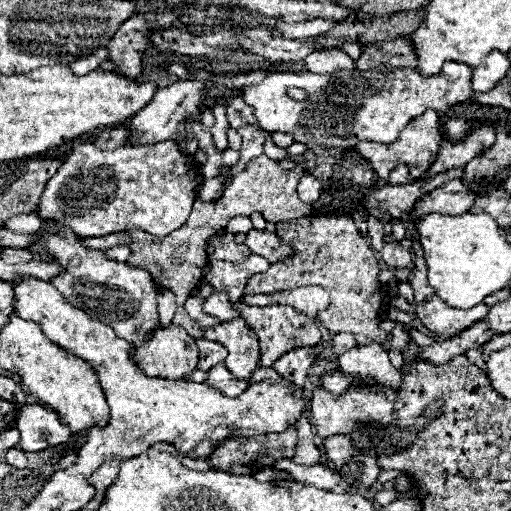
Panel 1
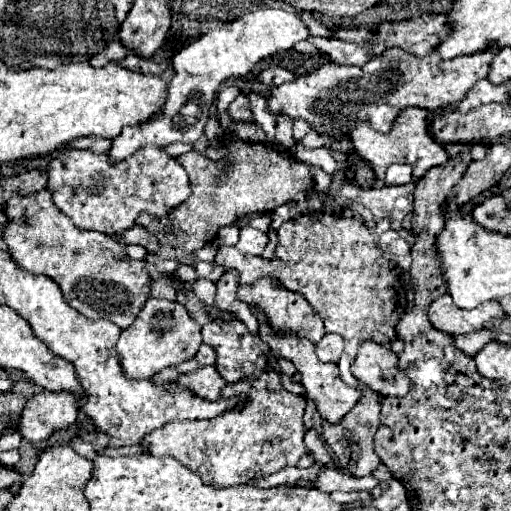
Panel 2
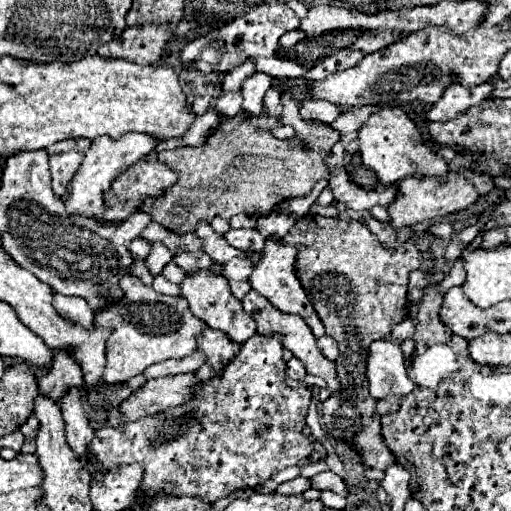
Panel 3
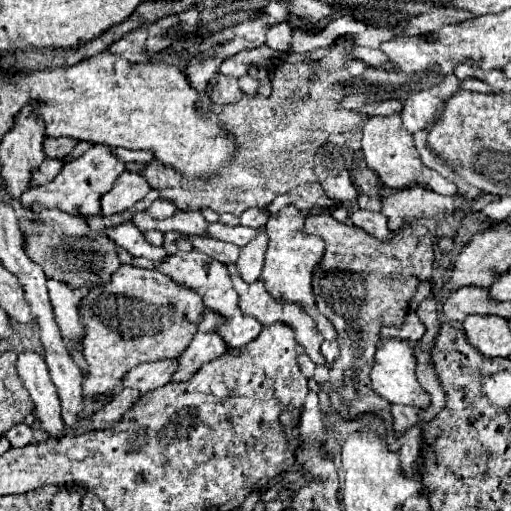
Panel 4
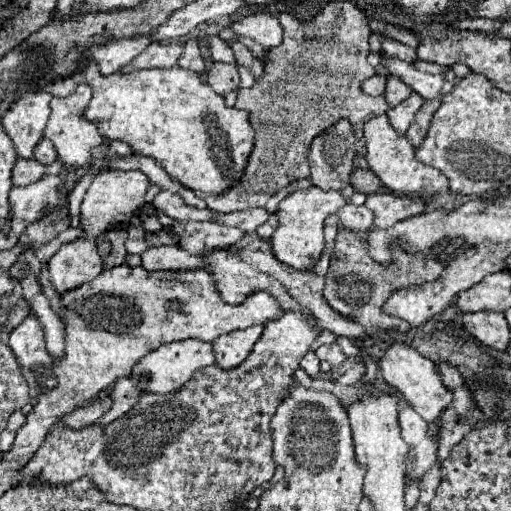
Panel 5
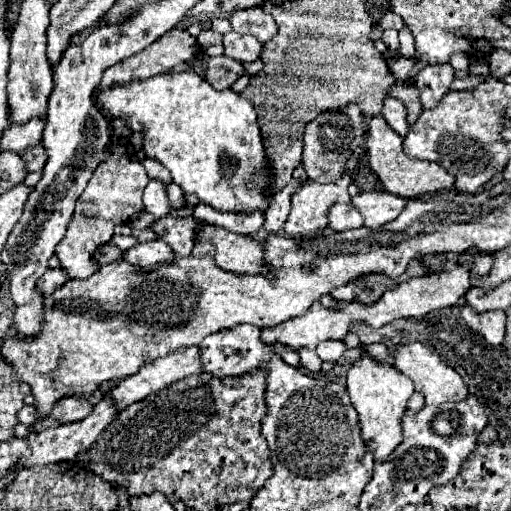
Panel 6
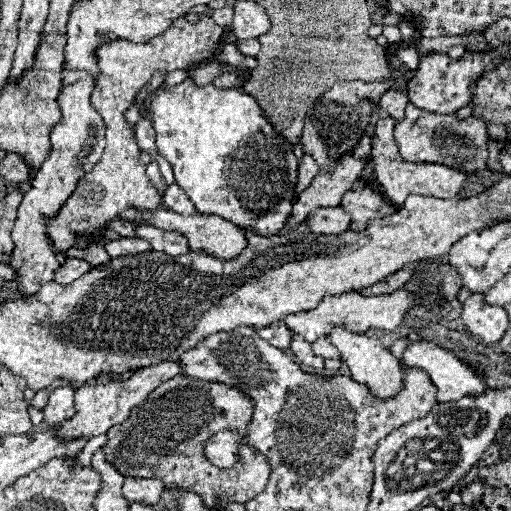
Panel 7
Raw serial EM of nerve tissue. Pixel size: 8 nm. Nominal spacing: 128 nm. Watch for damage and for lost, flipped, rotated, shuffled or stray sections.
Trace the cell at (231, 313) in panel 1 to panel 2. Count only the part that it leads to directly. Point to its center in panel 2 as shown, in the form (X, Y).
(226, 288)

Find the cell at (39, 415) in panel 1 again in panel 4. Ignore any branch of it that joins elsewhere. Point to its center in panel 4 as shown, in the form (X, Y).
(66, 299)

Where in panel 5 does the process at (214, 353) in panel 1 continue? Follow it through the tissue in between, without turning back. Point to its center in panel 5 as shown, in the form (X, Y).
(126, 393)

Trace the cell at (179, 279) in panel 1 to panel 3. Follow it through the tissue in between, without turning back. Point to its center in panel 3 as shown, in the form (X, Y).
(243, 169)

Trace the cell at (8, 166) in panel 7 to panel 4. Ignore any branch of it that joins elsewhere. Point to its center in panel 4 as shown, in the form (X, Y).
(54, 148)

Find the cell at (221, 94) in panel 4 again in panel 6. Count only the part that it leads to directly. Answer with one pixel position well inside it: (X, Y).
(221, 72)

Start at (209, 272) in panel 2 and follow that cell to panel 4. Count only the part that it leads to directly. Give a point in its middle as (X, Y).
(173, 242)

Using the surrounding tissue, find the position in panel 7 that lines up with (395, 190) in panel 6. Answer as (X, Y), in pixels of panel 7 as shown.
(395, 190)

